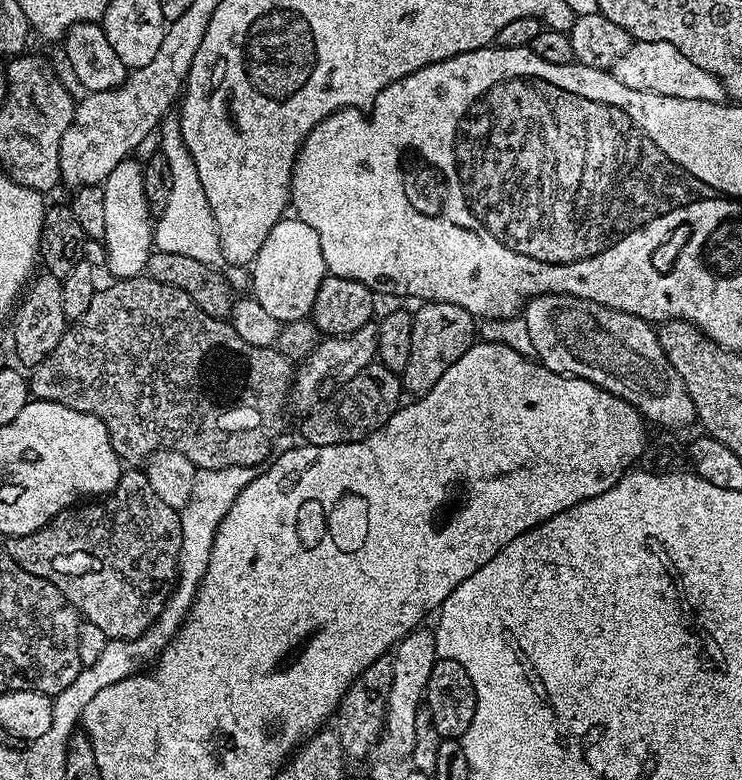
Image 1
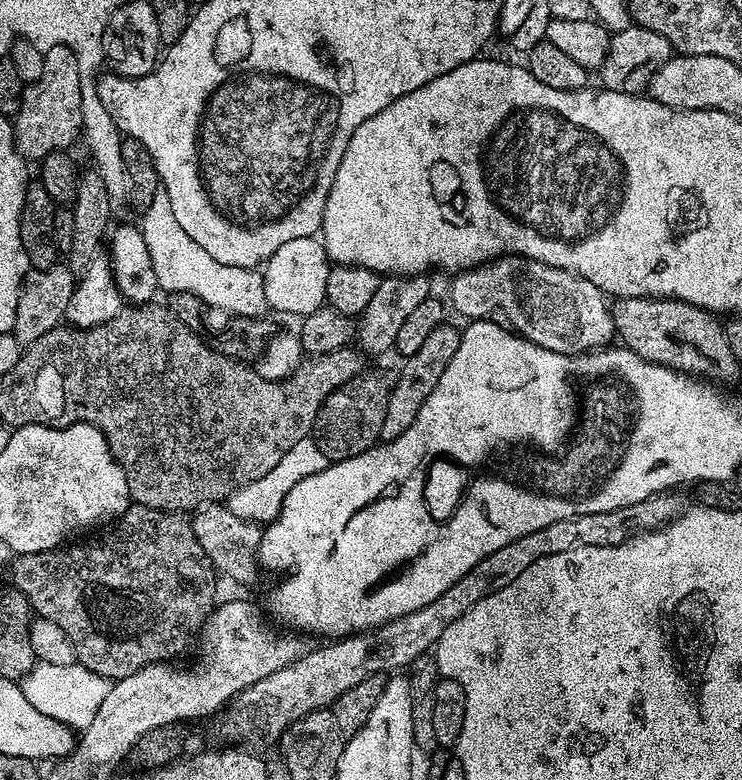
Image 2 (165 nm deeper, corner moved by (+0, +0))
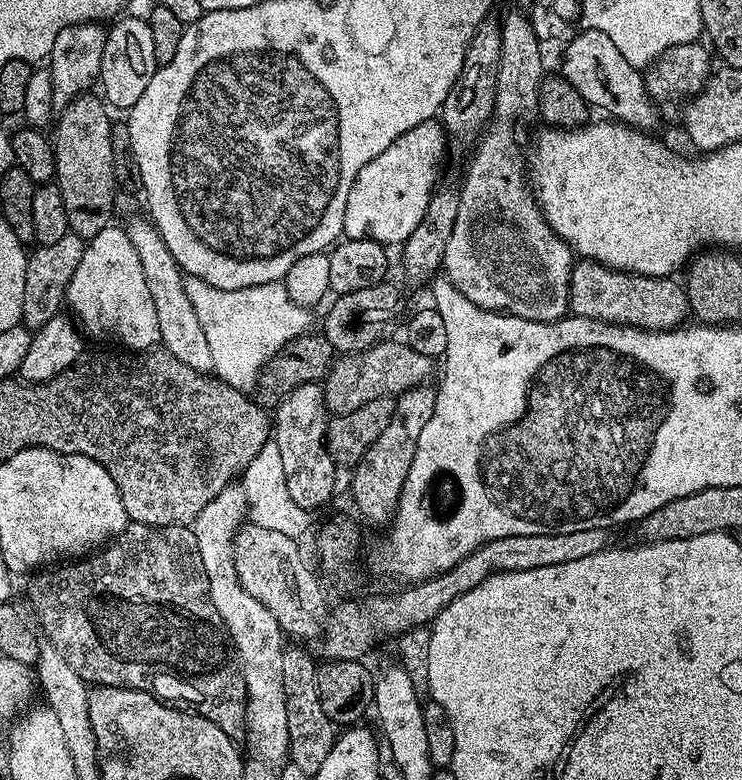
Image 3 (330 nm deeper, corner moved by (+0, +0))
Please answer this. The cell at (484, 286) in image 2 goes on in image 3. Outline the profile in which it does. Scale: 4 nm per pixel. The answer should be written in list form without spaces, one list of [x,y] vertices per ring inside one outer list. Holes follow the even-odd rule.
[[[517,11],[502,16],[502,54],[498,66],[494,115],[471,153],[472,161],[464,172],[464,185],[458,188],[458,216],[446,245],[442,272],[453,286],[470,298],[470,302],[474,302],[474,306],[534,322],[554,322],[563,320],[570,312],[568,279],[572,277],[574,253],[568,243],[545,222],[526,175],[526,148],[524,152],[516,137],[516,123],[528,104],[528,98],[530,102],[530,98],[538,92],[546,72],[544,60],[540,57],[542,41],[534,34],[527,15]]]

